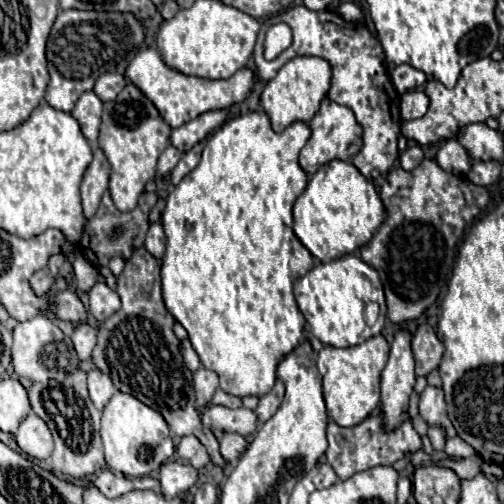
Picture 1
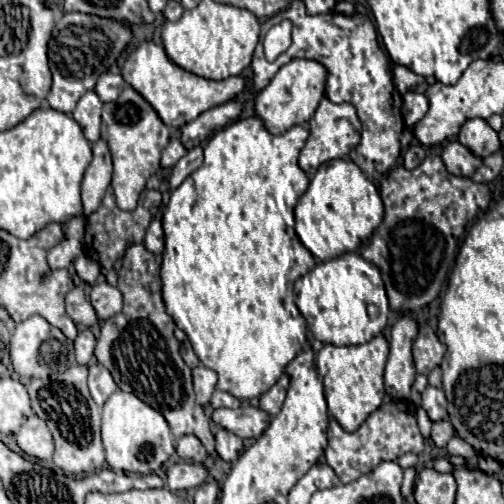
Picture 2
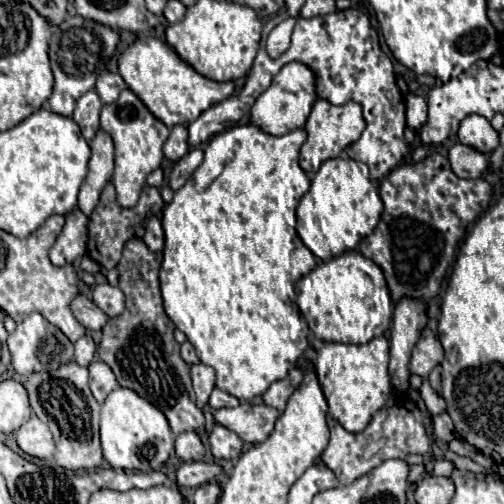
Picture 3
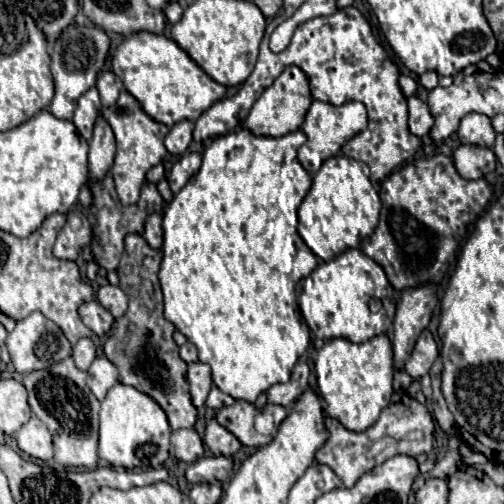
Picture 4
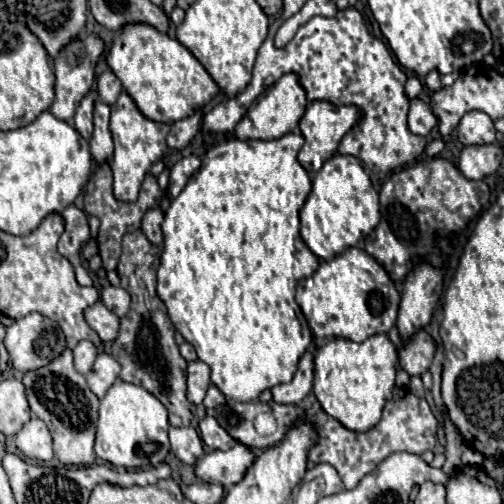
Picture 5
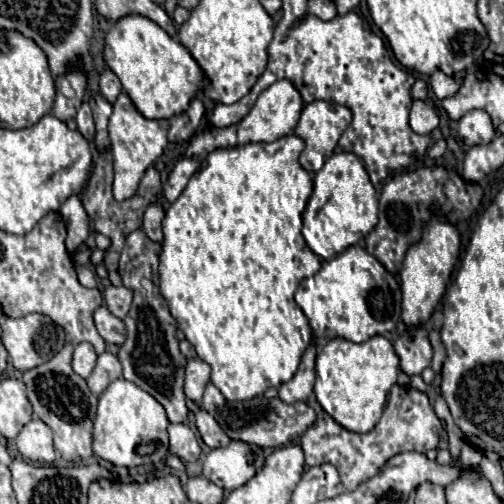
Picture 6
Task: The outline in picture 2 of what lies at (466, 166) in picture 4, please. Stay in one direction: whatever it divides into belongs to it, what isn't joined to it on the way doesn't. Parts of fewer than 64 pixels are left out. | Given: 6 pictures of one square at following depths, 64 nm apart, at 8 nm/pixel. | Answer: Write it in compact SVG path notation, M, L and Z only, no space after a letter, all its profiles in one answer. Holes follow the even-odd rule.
M450 142L442 150L442 162L454 176L472 176L474 170L480 166L480 158L476 158L460 142Z

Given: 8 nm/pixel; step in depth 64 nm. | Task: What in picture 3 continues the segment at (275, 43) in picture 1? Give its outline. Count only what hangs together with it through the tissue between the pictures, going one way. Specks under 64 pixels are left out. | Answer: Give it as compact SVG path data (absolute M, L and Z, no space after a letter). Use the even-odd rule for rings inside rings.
M288 18L288 20L282 22L282 26L276 26L276 28L268 34L268 40L266 40L266 52L268 52L270 58L278 58L280 54L284 54L284 52L288 50L294 22L296 22L296 20Z

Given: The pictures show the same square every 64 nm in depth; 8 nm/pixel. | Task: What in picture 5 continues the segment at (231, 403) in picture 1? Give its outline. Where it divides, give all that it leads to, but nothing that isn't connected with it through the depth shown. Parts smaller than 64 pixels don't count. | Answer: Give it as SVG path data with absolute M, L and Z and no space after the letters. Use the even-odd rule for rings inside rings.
M212 384L212 386L208 388L206 398L204 398L204 406L206 406L206 410L214 410L214 408L224 406L224 404L226 404L226 396Z

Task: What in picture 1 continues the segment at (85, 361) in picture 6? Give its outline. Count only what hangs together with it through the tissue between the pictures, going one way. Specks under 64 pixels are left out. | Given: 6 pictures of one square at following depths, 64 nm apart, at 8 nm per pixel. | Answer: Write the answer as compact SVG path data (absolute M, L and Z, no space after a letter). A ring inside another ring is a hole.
M88 322L78 324L72 332L72 344L74 344L74 350L78 352L78 358L88 360L92 354L92 348L96 346L96 328L90 326Z

